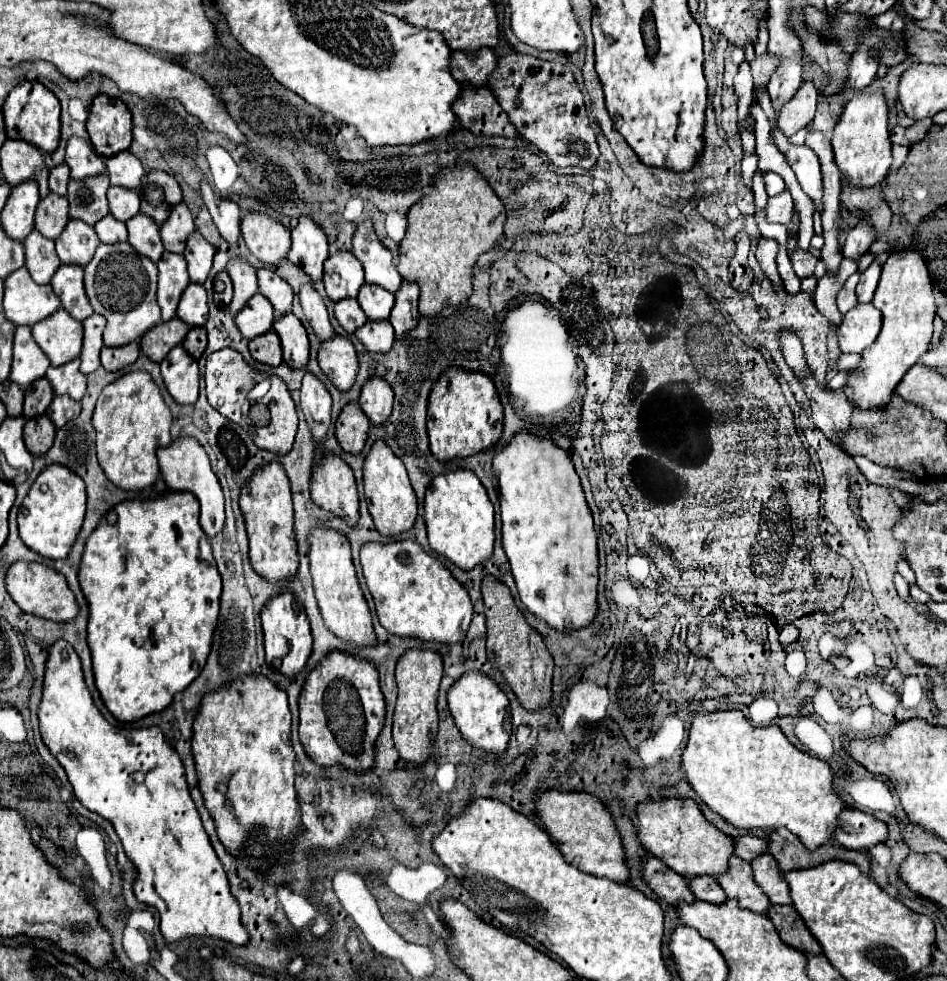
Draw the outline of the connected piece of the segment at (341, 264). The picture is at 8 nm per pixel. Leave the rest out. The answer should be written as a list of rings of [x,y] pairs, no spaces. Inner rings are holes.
[[[337,249],[327,257],[323,283],[331,301],[357,297],[359,287],[365,283],[363,265],[351,255],[351,251]]]

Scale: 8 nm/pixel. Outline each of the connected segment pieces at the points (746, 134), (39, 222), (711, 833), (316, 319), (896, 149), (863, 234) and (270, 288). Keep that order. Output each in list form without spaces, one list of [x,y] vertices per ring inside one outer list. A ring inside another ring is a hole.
[[[743,129],[741,141],[743,141],[743,153],[753,155],[755,153],[755,133],[753,133],[753,129]]]
[[[49,193],[47,197],[41,197],[37,209],[35,209],[35,227],[41,235],[49,239],[57,239],[61,231],[65,229],[69,221],[69,209],[67,199],[55,193]]]
[[[659,799],[637,805],[637,839],[647,851],[685,879],[697,875],[719,875],[727,871],[727,859],[733,855],[733,839],[715,829],[693,799]]]
[[[311,283],[301,285],[299,299],[301,299],[303,313],[305,313],[305,317],[309,319],[311,327],[315,329],[317,337],[319,337],[321,341],[331,339],[335,331],[333,331],[333,327],[331,327],[331,323],[329,323],[329,313],[327,313],[327,309],[325,309],[323,297],[313,289]]]
[[[892,145],[892,164],[889,171],[898,169],[903,164],[903,161],[905,161],[908,153],[908,147]]]
[[[859,221],[857,227],[853,227],[847,235],[843,255],[853,261],[861,261],[861,257],[867,253],[871,243],[875,241],[875,229],[867,221]]]
[[[261,267],[257,269],[257,279],[259,279],[259,293],[263,293],[277,315],[283,315],[291,311],[291,301],[293,301],[293,289],[289,283],[285,283],[273,269]]]

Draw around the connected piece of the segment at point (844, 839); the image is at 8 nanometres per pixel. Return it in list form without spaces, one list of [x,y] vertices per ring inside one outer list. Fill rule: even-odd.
[[[849,807],[839,813],[839,827],[835,829],[835,841],[839,845],[855,851],[867,851],[885,839],[887,825],[873,815]]]

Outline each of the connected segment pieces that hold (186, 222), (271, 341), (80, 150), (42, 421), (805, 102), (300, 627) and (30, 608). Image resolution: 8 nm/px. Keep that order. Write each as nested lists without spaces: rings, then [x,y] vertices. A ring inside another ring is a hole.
[[[181,201],[175,207],[171,207],[169,219],[161,225],[161,241],[165,245],[167,251],[173,253],[183,253],[185,251],[185,243],[189,233],[195,231],[193,225],[193,217],[189,207]]]
[[[267,331],[267,335],[259,335],[259,337],[251,339],[249,351],[251,351],[253,359],[257,359],[259,363],[277,367],[283,361],[281,343],[279,343],[279,337],[275,335],[275,331]]]
[[[73,135],[67,141],[65,149],[65,163],[71,167],[71,177],[73,179],[85,179],[85,177],[95,177],[105,173],[105,163],[103,157],[95,153],[89,141]]]
[[[47,415],[27,419],[23,439],[33,455],[43,455],[51,447],[51,441],[55,439],[55,425],[51,423],[51,419],[47,419]]]
[[[805,81],[797,95],[781,109],[779,113],[779,129],[793,137],[799,129],[809,125],[815,117],[815,105],[817,105],[817,89],[811,81]]]
[[[281,591],[279,595],[271,597],[263,609],[261,609],[261,621],[263,621],[263,635],[265,635],[265,655],[267,663],[273,669],[279,669],[287,677],[295,677],[307,663],[307,657],[311,653],[311,629],[309,619],[303,609],[303,603],[295,599],[289,591]]]
[[[19,561],[13,567],[9,567],[7,575],[5,575],[5,587],[7,593],[11,595],[11,599],[27,613],[43,617],[43,619],[51,619],[51,621],[59,621],[59,623],[67,623],[71,621],[77,611],[79,605],[65,581],[65,577],[55,571],[53,567],[47,567],[43,563],[35,563],[35,561]]]

